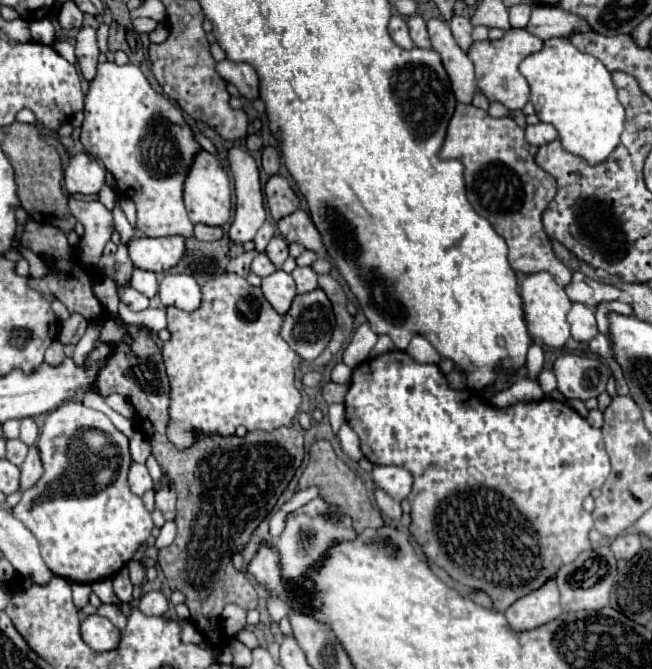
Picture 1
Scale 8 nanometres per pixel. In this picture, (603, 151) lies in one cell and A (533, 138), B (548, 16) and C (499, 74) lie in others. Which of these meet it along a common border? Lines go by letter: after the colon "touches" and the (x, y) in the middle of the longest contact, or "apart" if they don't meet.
A: touches (552, 125)
B: touches (557, 37)
C: touches (523, 75)

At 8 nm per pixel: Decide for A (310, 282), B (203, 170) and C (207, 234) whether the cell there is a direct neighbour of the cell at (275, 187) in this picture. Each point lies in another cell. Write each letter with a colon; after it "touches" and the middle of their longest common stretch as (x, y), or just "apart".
A: apart
B: apart
C: apart

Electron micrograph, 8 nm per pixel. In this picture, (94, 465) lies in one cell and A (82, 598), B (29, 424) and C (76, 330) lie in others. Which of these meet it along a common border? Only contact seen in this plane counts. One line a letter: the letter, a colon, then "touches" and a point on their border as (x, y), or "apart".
A: touches (81, 583)
B: touches (37, 435)
C: apart

